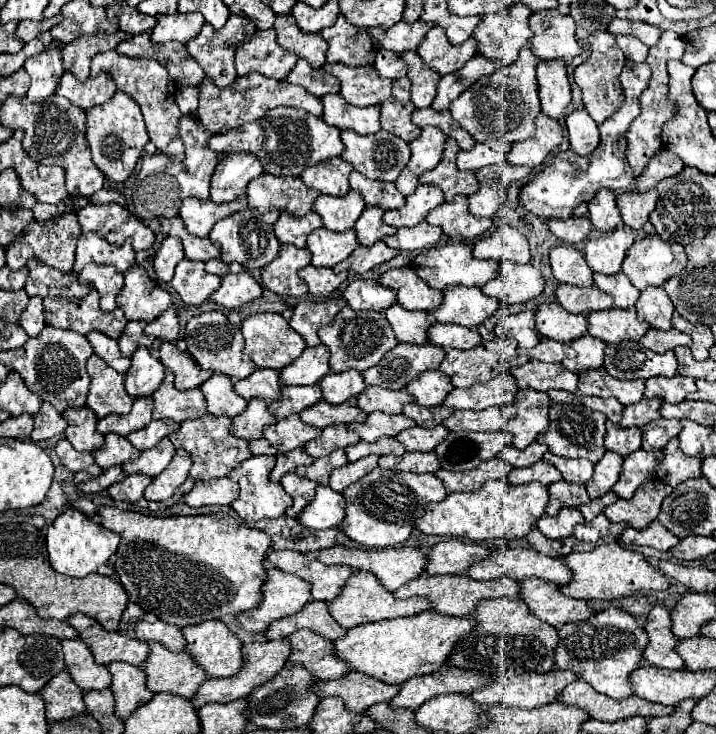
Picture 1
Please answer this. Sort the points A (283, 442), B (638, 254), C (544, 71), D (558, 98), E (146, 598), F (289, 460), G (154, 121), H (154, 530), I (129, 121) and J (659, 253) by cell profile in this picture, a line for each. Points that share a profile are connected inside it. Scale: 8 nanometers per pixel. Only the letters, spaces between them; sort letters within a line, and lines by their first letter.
A
B J
C D
E H
F
G
I

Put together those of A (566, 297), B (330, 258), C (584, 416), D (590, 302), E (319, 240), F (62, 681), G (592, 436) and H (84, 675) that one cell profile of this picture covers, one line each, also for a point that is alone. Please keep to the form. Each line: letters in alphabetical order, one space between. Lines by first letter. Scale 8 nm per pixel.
A D
B E
C G
F
H

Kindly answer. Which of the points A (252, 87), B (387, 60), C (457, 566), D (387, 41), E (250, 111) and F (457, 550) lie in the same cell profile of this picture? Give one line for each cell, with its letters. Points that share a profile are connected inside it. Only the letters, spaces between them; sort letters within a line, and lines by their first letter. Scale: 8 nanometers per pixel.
A E
B
C F
D

